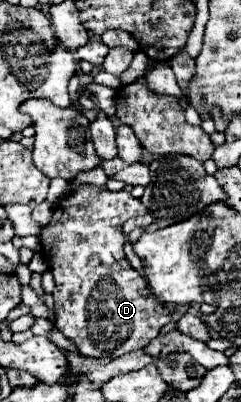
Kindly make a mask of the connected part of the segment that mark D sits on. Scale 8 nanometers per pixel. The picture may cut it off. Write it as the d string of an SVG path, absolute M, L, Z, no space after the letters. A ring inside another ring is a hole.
M80 185L76 187L68 197L58 201L58 207L52 215L52 221L42 229L40 239L42 247L46 251L46 259L50 263L56 287L54 287L54 311L56 321L54 327L62 331L82 355L90 357L106 357L114 359L124 353L130 353L134 349L146 347L154 337L158 337L160 329L170 323L170 311L150 297L148 285L142 279L138 271L130 267L130 263L124 257L124 233L122 225L130 217L146 215L148 209L140 203L140 199L134 199L128 191L108 191L106 187L92 187L92 185Z

